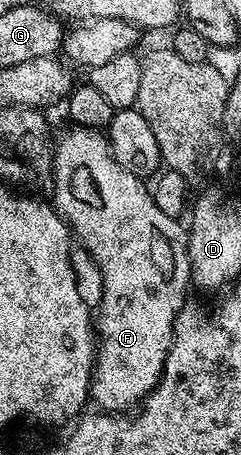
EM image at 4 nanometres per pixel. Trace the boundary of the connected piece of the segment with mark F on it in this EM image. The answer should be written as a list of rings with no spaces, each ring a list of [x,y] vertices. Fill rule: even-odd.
[[[72,128],[69,134],[61,136],[60,143],[55,143],[54,153],[52,155],[52,164],[50,167],[51,182],[52,195],[50,195],[50,201],[52,205],[55,206],[56,211],[68,223],[73,235],[79,241],[81,238],[84,241],[85,248],[92,253],[92,258],[96,261],[97,268],[100,269],[100,282],[104,285],[104,291],[100,294],[100,315],[97,313],[94,318],[94,326],[98,331],[98,353],[92,375],[90,398],[93,403],[97,402],[100,405],[97,407],[101,411],[124,412],[143,402],[144,397],[160,383],[160,373],[164,370],[166,356],[170,352],[174,322],[178,316],[178,312],[183,308],[186,299],[189,297],[188,290],[190,291],[192,265],[190,264],[190,256],[188,255],[188,235],[185,227],[182,225],[181,219],[173,218],[168,210],[158,208],[158,204],[154,204],[151,189],[147,185],[144,187],[145,179],[141,175],[122,169],[118,164],[118,160],[114,160],[108,139],[101,131]]]

